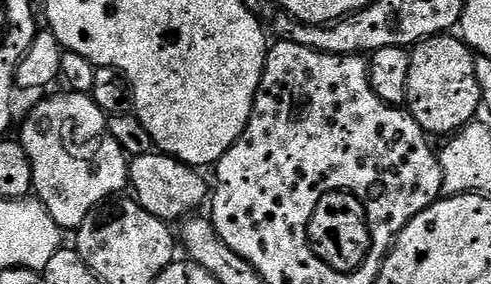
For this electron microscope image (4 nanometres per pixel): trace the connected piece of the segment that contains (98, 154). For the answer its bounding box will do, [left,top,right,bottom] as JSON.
[19,92,130,232]

